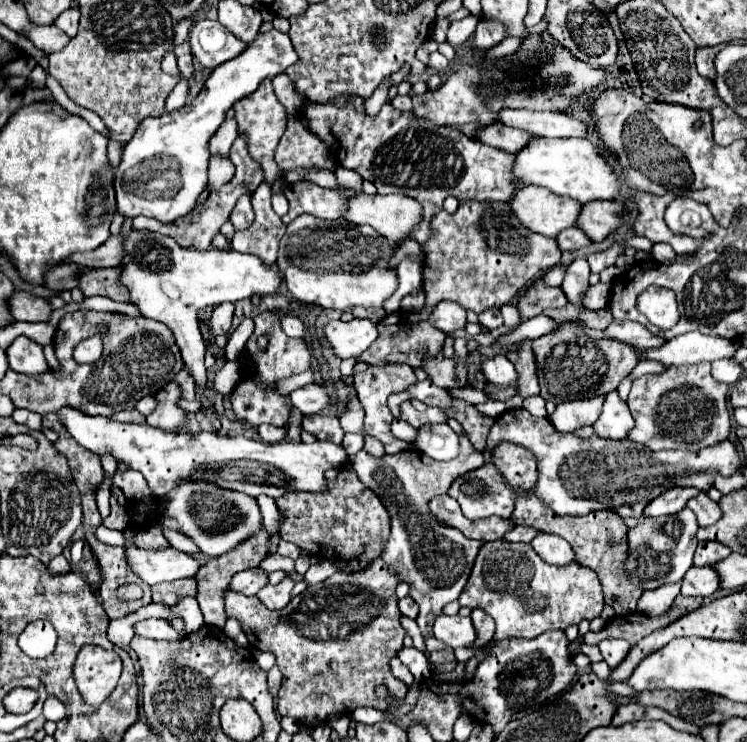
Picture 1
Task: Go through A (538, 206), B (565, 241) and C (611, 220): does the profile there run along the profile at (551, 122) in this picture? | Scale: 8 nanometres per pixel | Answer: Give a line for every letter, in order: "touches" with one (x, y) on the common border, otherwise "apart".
A: apart
B: apart
C: apart

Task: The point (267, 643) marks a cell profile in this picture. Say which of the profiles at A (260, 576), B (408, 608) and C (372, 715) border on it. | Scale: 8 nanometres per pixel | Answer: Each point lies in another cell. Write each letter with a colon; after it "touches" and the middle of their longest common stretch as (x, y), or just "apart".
A: touches (241, 592)
B: touches (398, 607)
C: touches (367, 707)

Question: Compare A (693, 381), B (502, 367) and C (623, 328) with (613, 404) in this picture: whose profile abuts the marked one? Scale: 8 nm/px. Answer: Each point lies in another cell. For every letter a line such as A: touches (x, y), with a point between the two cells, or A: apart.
A: touches (632, 417)
B: apart
C: apart

